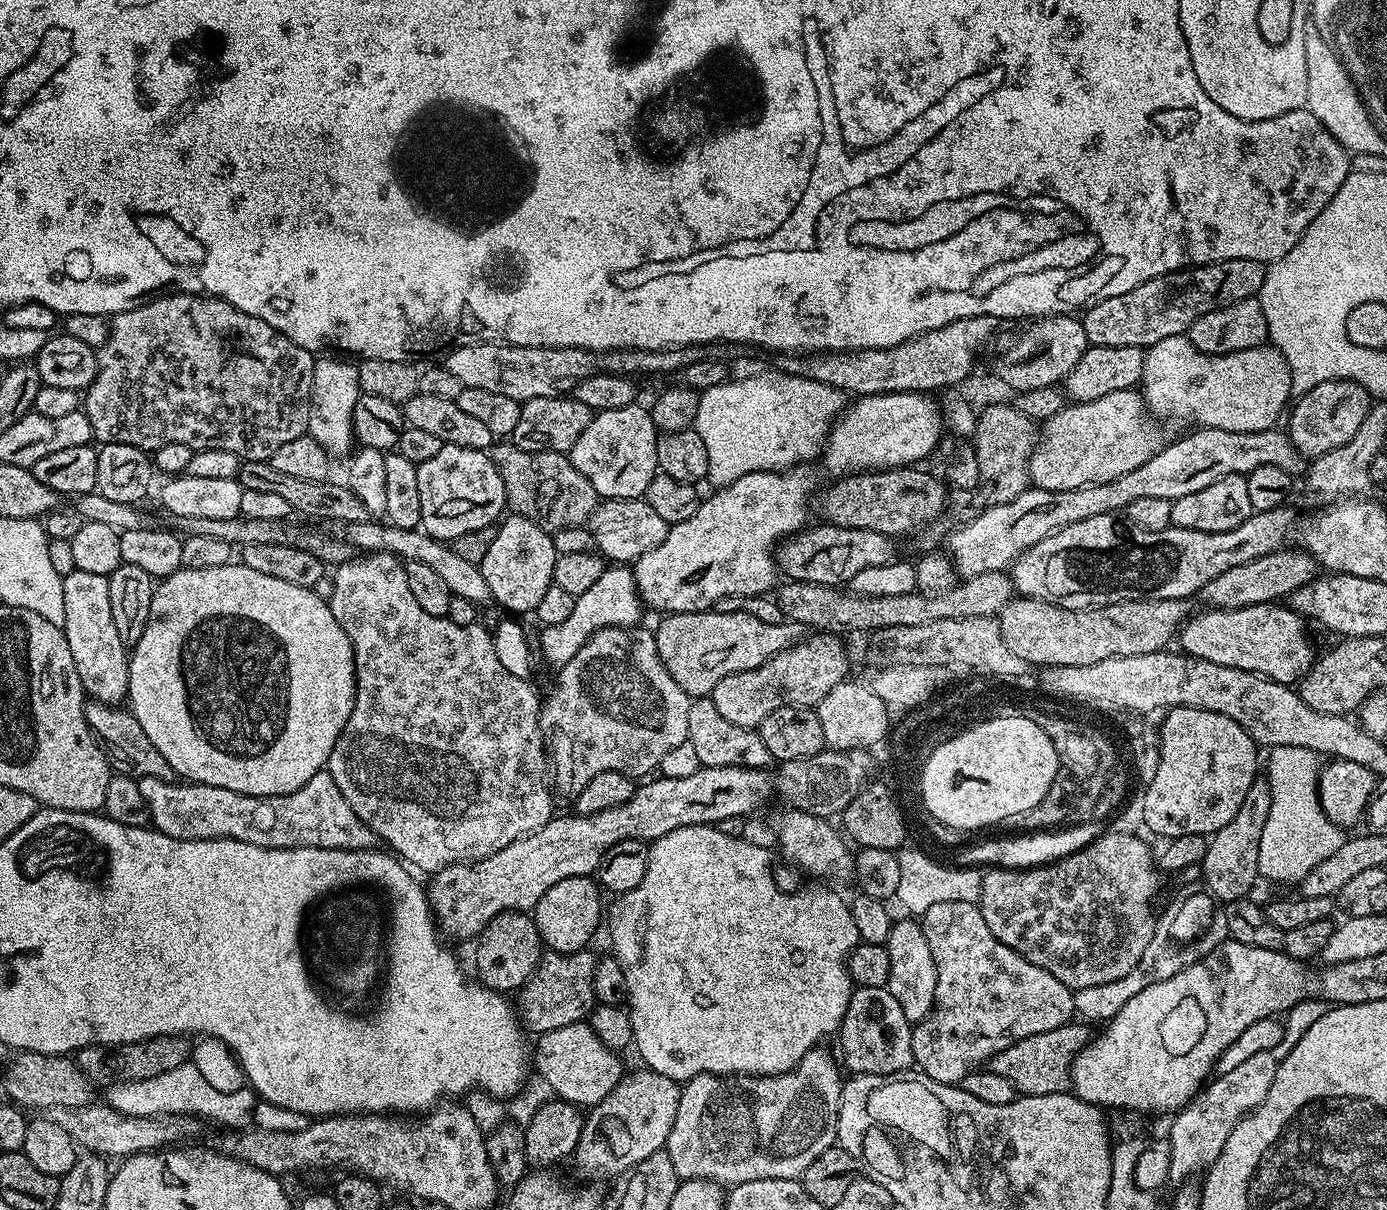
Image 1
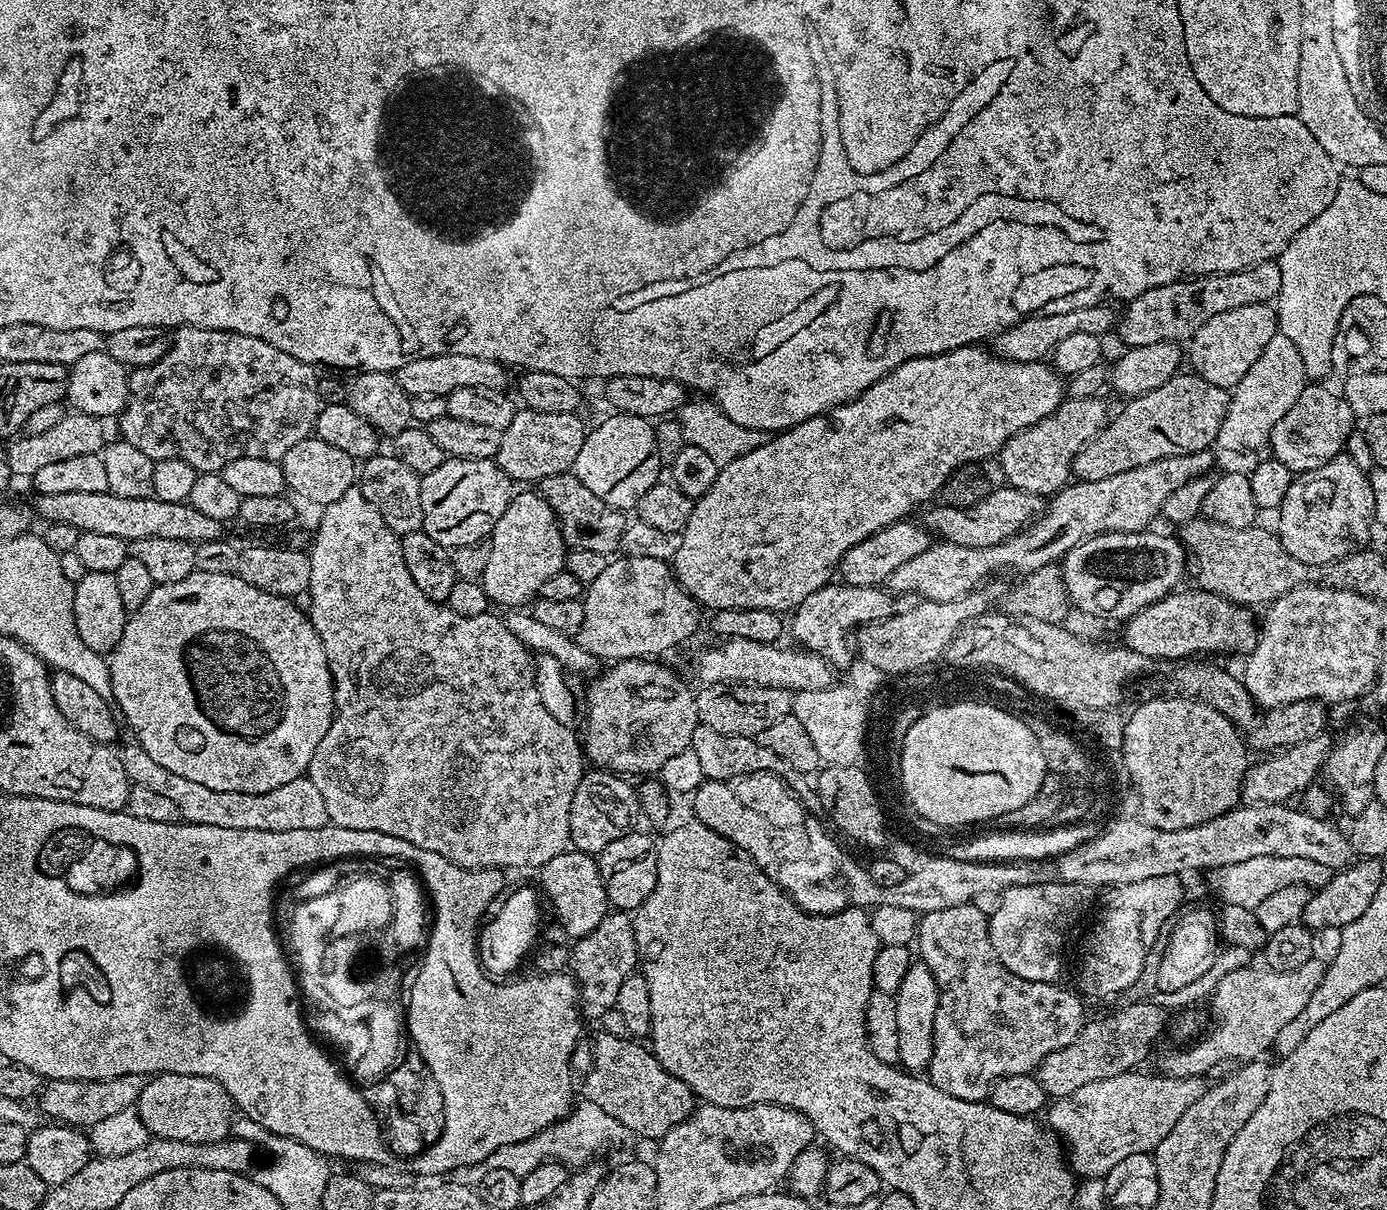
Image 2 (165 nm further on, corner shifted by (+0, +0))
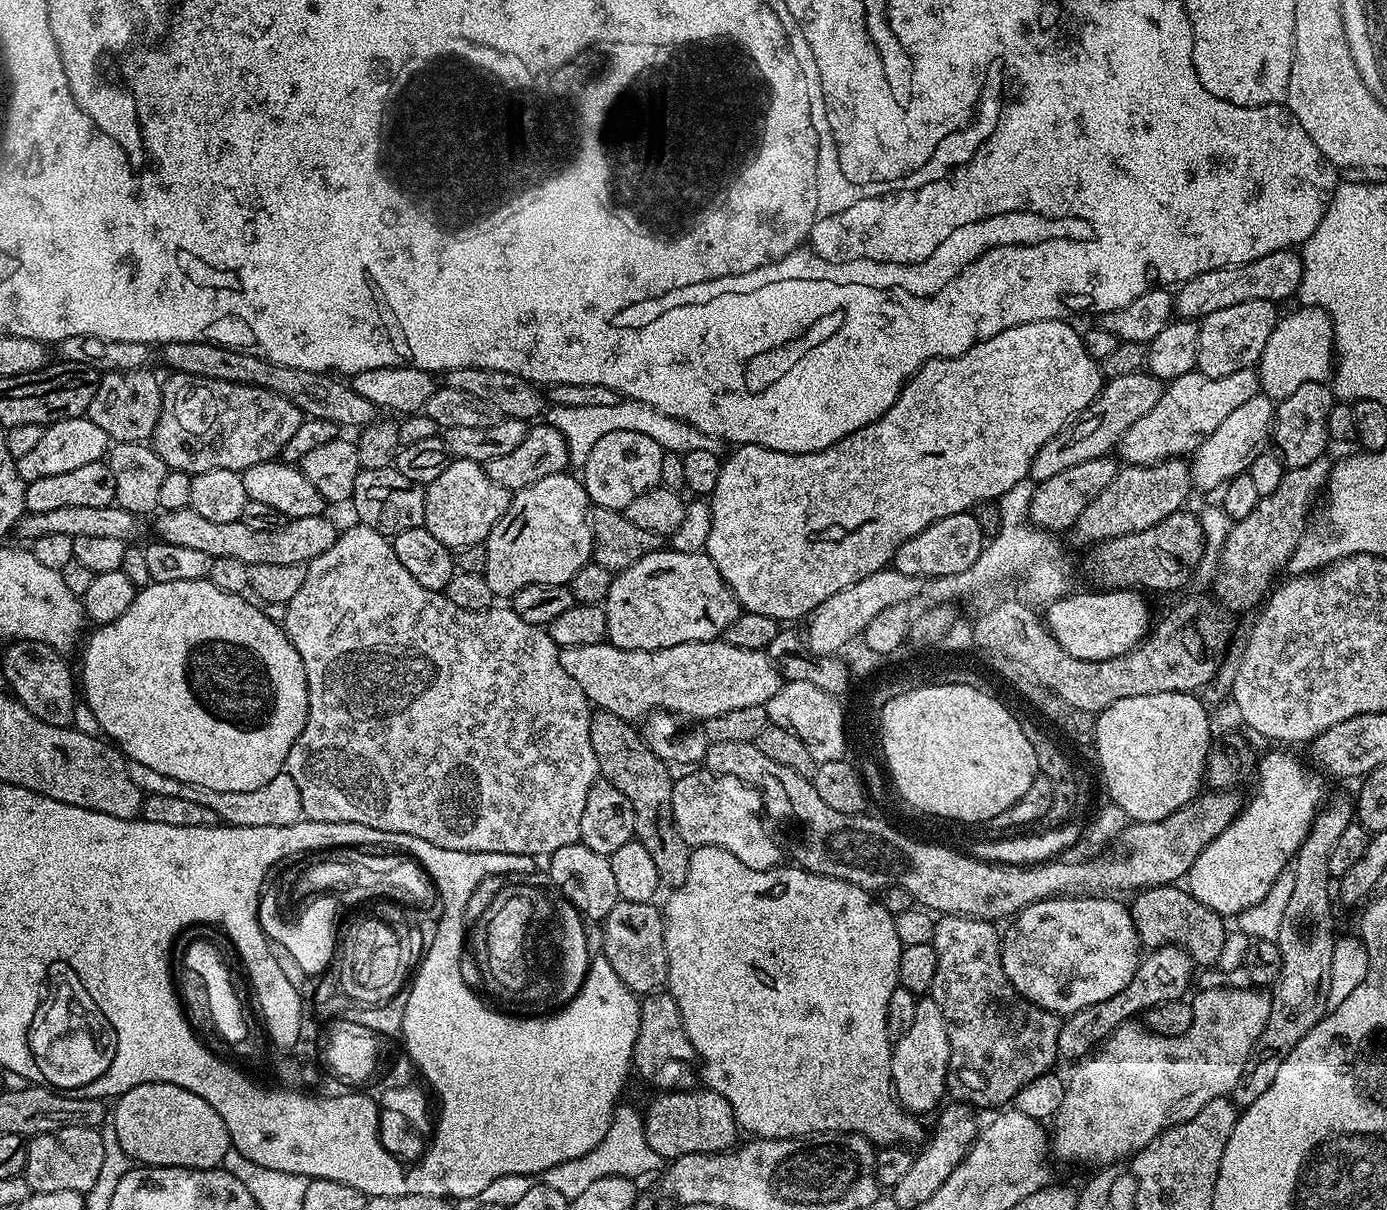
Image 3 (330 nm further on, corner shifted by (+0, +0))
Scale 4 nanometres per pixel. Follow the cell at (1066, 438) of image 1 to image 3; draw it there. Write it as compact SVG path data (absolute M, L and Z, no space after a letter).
M1256 368L1237 370L1226 378L1210 378L1199 370L1187 372L1167 381L1164 393L1154 402L1153 408L1121 438L1118 445L1119 459L1125 465L1156 464L1160 460L1184 458L1195 453L1197 446L1228 417L1238 406L1261 395L1260 373Z

